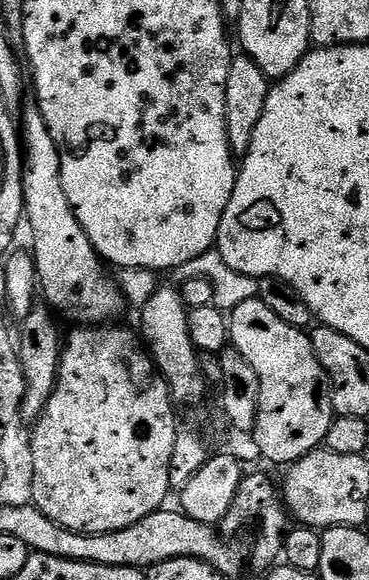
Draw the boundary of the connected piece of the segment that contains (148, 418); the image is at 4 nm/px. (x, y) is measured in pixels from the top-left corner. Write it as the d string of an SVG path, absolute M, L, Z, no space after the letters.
M78 326L71 336L65 337L58 367L58 381L52 394L46 399L42 413L37 420L33 421L34 433L30 436L30 492L34 495L32 497L34 507L48 518L52 518L52 522L80 534L108 534L116 530L124 530L140 522L140 518L148 518L148 514L159 511L165 505L162 503L165 502L166 495L171 495L172 492L170 463L174 444L178 441L180 425L174 421L176 407L170 400L169 387L149 352L140 343L139 337L137 335L134 337L126 328L114 327L118 326Z

